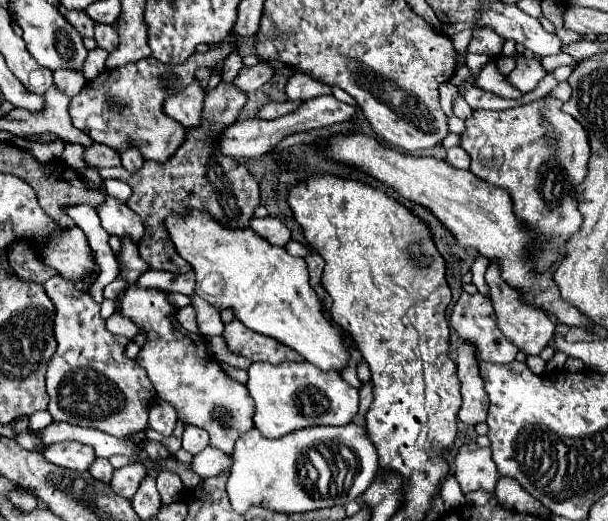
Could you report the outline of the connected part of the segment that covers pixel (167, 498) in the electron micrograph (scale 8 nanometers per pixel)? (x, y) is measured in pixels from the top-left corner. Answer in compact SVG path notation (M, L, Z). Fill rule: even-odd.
M159 472L157 474L157 490L161 494L163 504L171 504L181 498L183 482L175 472Z

